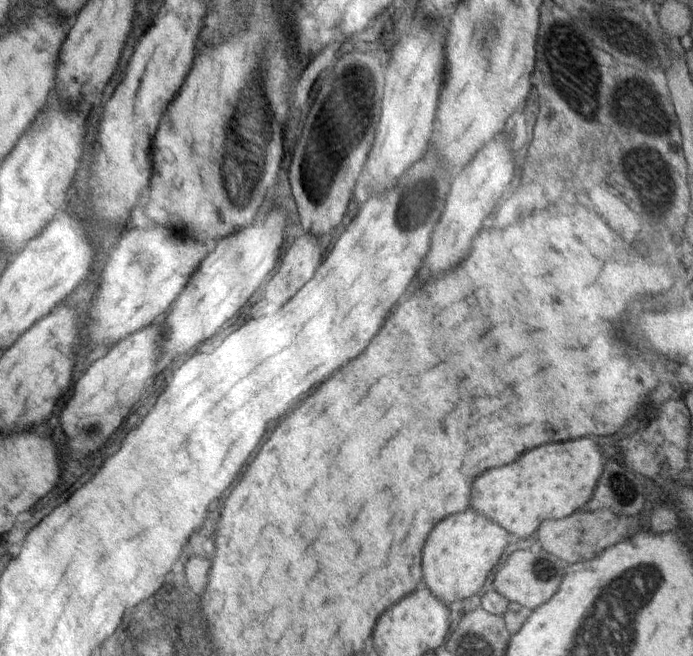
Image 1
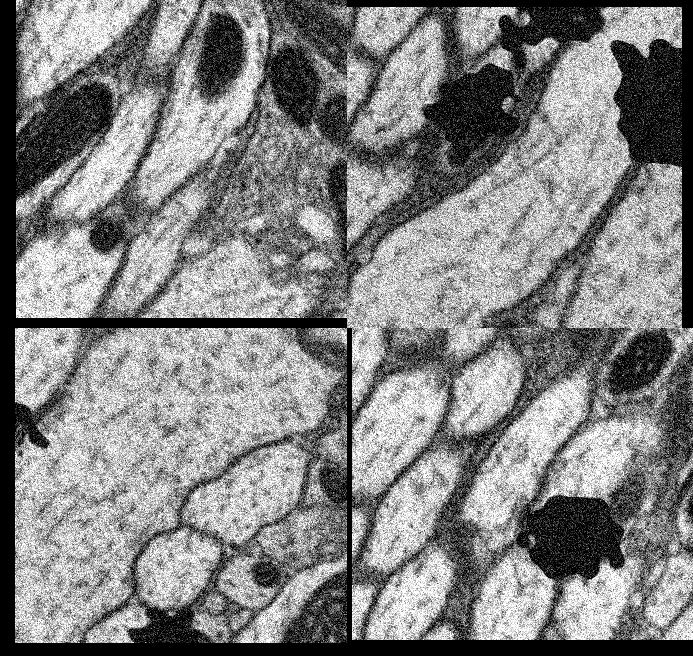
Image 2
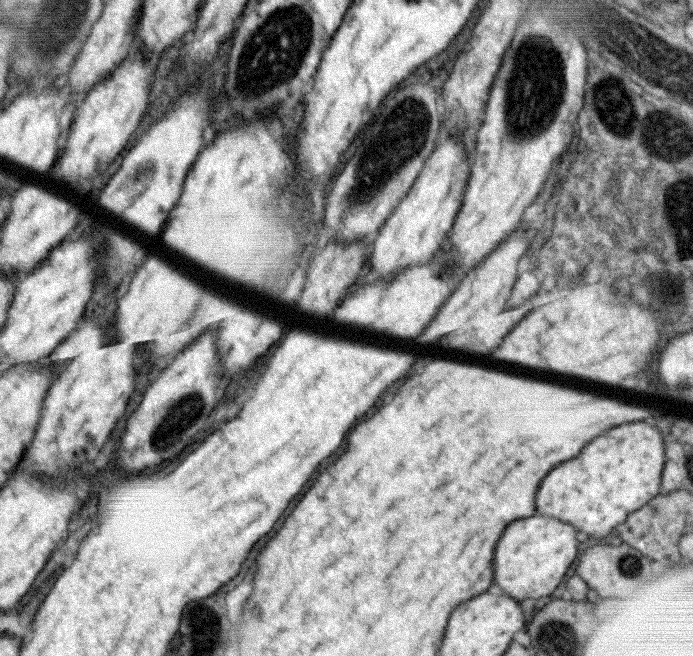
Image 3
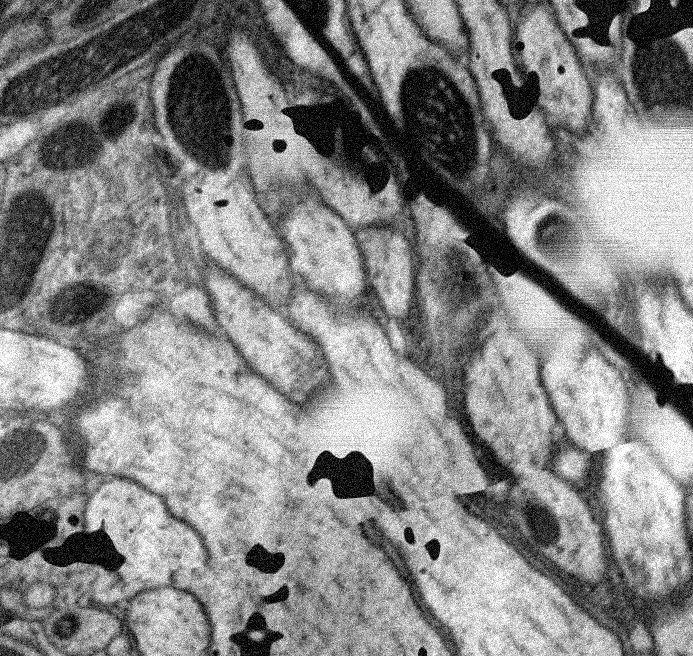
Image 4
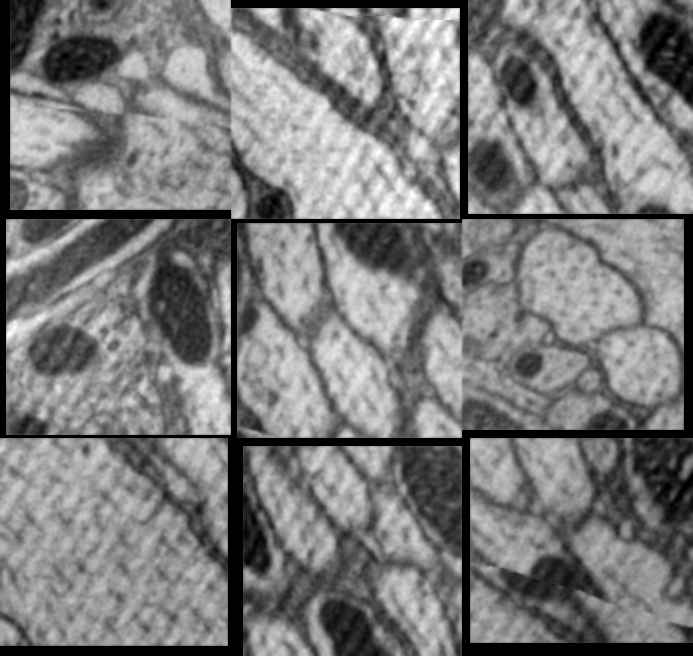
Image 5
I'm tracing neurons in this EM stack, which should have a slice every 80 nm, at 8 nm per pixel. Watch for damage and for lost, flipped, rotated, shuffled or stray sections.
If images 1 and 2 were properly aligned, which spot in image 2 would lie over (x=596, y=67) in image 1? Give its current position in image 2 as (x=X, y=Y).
(x=320, y=81)

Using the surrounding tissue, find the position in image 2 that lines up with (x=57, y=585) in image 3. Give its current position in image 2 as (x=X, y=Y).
(x=352, y=288)

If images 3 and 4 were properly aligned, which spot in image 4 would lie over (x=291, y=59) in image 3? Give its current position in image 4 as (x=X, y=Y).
(x=416, y=117)

